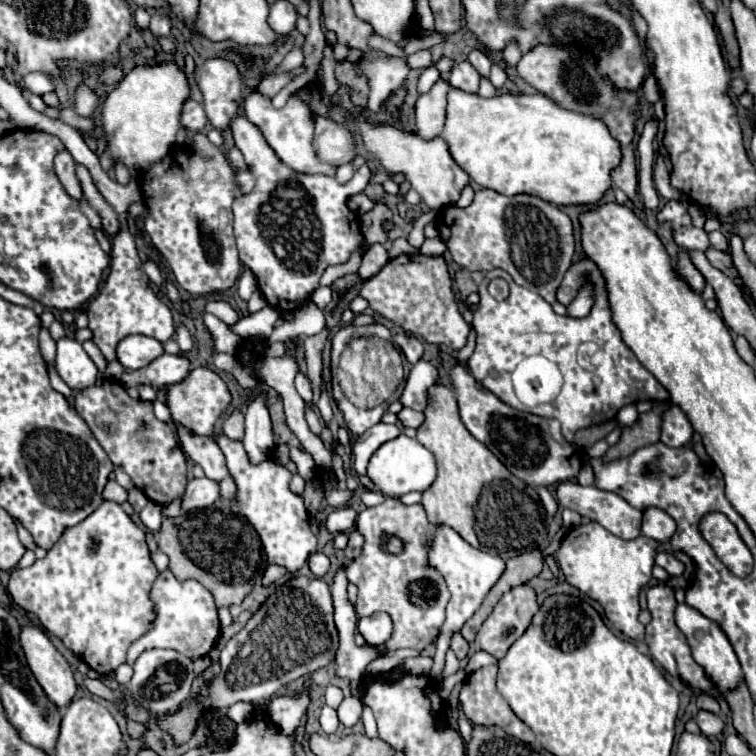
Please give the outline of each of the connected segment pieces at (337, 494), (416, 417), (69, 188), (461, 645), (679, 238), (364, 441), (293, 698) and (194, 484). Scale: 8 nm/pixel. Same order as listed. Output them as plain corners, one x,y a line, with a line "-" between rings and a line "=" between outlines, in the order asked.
332,490
326,492
326,506
334,506
334,508
342,508
342,506
350,506
352,502
352,492
350,490
=
402,408
398,418
404,426
410,426
410,428
420,428
424,422
424,414
418,410
412,410
412,408
=
60,152
56,158
54,158
54,172
58,176
58,180
62,182
64,190
74,198
74,200
80,200
82,198
82,188
78,184
78,178
76,178
76,172
74,172
74,166
76,162
72,160
70,152
=
454,634
450,648
452,648
456,656
458,656
458,660
464,660
464,658
468,656
468,650
470,650
470,646
466,644
466,640
464,640
460,634
=
696,226
676,228
674,230
674,240
676,240
676,244
680,248
686,248
686,250
700,250
700,252
704,252
706,248
710,248
708,234
702,228
696,228
=
376,424
372,426
370,430
366,430
352,446
352,452
354,452
354,468
356,472
362,476
366,474
366,466
368,466
368,460
370,456
388,440
400,436
400,428
394,426
394,424
=
308,678
300,692
280,694
268,704
268,716
286,734
292,734
292,730
302,722
302,716
304,716
308,704
310,704
310,686
312,686
312,680
=
192,478
182,496
182,510
198,510
212,506
218,500
218,484
206,478

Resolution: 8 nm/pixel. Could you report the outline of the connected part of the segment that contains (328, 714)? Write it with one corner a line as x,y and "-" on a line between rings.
322,706
322,712
320,712
320,726
326,734
334,734
336,728
338,728
338,716
336,716
336,710
330,708
330,706

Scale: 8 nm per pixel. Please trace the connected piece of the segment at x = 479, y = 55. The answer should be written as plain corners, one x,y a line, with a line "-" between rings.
472,50
468,54
468,60
470,60
470,64
474,64
474,68
478,68
478,72
482,72
482,76
490,74
492,62
490,62
490,58
482,50

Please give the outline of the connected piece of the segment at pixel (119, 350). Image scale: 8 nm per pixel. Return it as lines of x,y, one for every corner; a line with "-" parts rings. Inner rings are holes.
126,336
116,346
116,358
126,370
140,370
164,354
164,346
148,336

